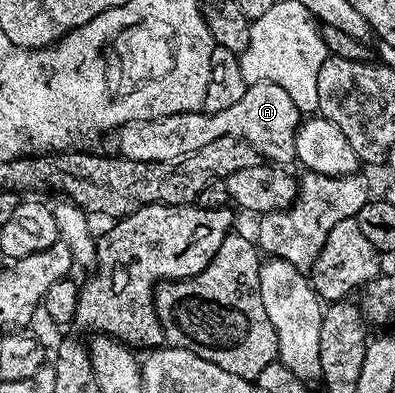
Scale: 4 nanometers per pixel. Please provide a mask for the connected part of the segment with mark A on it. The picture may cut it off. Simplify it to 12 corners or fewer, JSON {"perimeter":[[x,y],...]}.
{"perimeter":[[249,85],[226,112],[129,122],[119,157],[174,162],[241,137],[272,164],[296,157],[302,113],[286,88]]}

